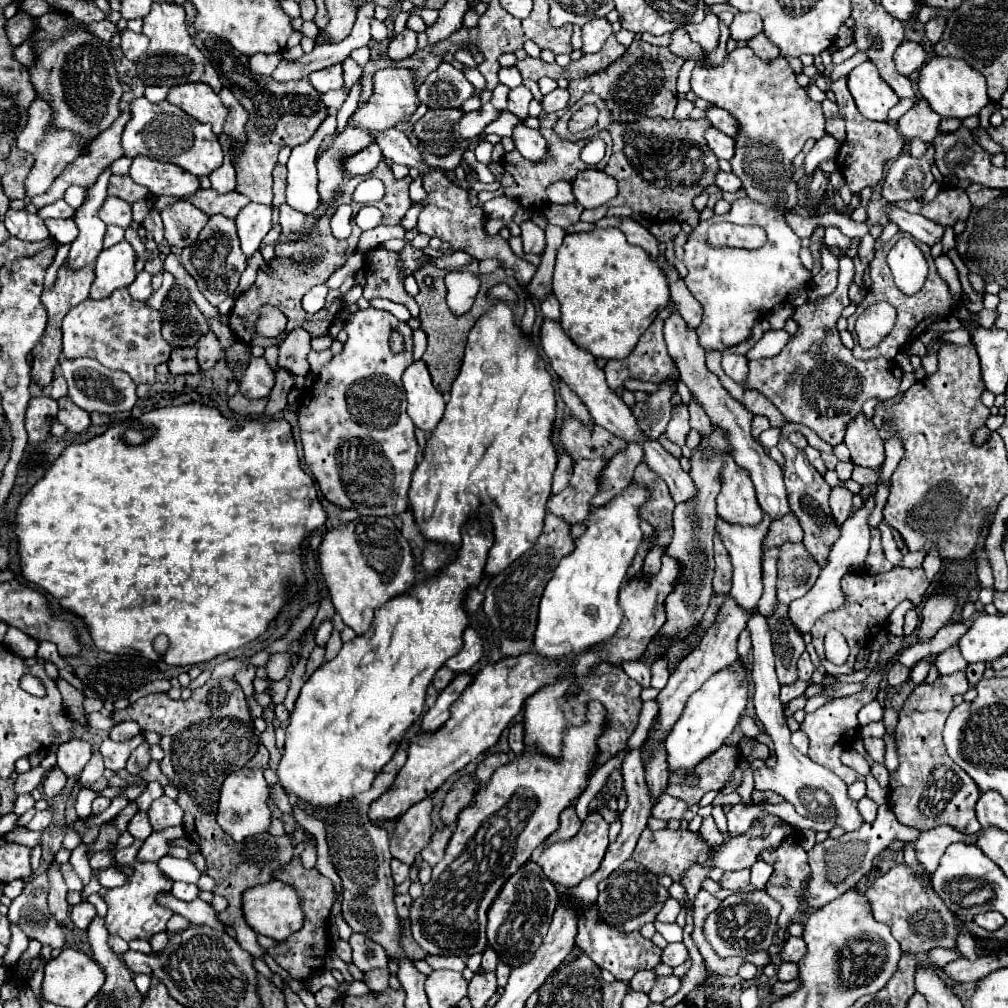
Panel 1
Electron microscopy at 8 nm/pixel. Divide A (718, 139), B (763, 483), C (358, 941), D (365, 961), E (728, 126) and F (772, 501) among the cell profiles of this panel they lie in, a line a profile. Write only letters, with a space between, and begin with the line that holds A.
A
B F
C D
E

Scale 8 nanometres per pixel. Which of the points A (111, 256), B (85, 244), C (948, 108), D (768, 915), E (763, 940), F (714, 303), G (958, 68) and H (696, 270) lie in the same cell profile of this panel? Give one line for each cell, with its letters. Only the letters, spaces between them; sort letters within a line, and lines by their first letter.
A
B
C G
D E
F H

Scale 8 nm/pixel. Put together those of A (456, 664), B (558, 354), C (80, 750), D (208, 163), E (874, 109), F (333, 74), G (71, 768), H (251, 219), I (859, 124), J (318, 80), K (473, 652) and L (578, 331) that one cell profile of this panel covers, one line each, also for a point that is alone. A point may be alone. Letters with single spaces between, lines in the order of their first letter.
A K
B
C G
D
E
F J
H
I
L

